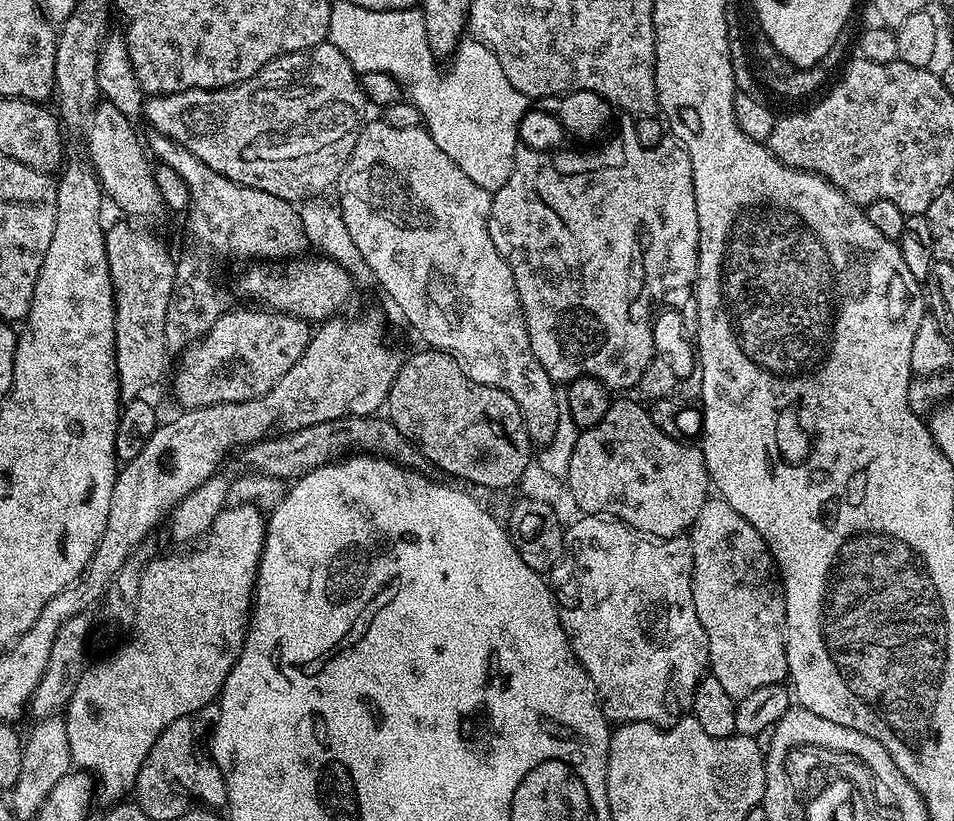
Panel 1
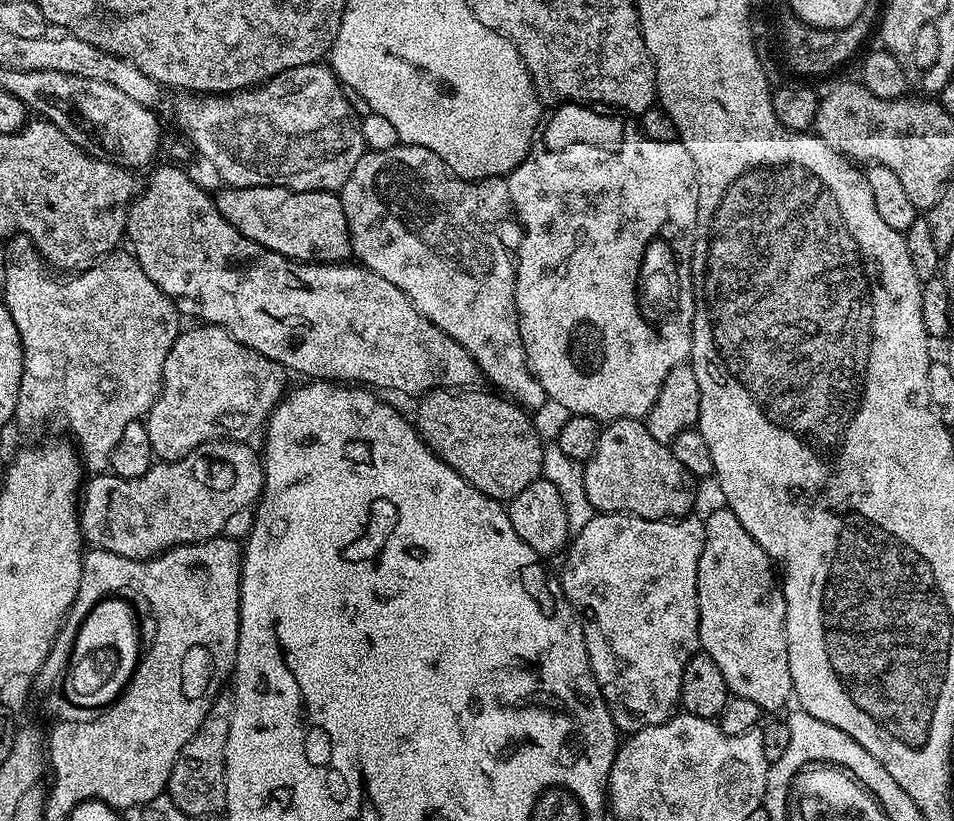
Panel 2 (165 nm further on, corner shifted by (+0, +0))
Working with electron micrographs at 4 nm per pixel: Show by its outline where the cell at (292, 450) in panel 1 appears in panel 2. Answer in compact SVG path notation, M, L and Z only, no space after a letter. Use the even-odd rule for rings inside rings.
M213 440L202 447L196 448L193 452L188 452L185 456L181 456L175 460L167 462L153 463L152 467L146 474L142 474L134 482L135 487L144 488L144 497L140 500L140 509L136 512L136 521L133 522L132 528L128 528L124 532L124 488L126 482L122 477L113 474L96 474L91 477L92 481L85 483L82 488L82 495L78 500L78 515L80 518L80 535L85 541L89 540L92 548L101 548L112 553L113 556L125 556L131 560L151 560L153 556L160 555L161 552L168 551L169 548L176 548L180 544L200 544L204 540L212 540L215 536L223 533L223 527L226 525L226 518L230 514L235 514L244 509L251 509L253 505L260 499L260 494L264 490L264 466L261 457L251 448L251 443L241 442L238 440Z

